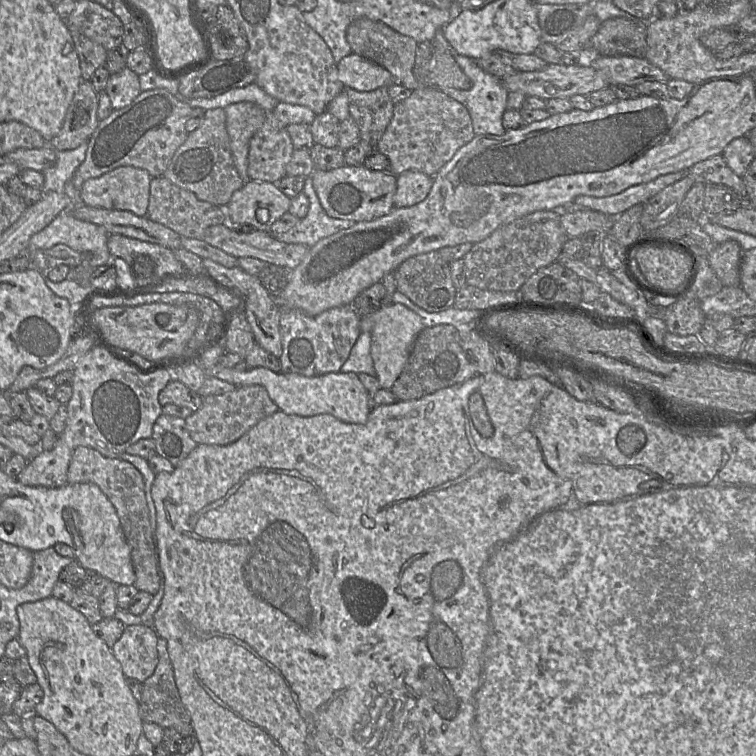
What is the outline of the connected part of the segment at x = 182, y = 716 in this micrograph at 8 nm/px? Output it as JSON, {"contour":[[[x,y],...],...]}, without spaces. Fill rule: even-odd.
{"contour":[[[158,638],[157,649],[159,662],[154,673],[143,682],[139,715],[144,723],[153,722],[164,729],[173,728],[183,737],[194,736],[192,719],[178,692],[173,665],[168,652],[168,644],[164,638]]]}

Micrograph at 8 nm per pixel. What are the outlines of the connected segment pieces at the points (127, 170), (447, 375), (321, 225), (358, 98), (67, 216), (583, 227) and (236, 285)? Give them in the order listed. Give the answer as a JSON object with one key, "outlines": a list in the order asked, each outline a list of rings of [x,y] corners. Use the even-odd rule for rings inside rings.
{"outlines":[[[[121,166],[100,177],[86,180],[80,189],[80,200],[89,207],[129,211],[138,217],[145,217],[151,180],[151,175],[144,169]]],[[[449,324],[424,327],[418,334],[409,359],[390,389],[399,401],[422,398],[440,389],[462,384],[476,376],[476,369],[462,348],[460,331]]],[[[311,175],[305,177],[302,192],[309,200],[308,212],[290,230],[277,235],[275,239],[278,241],[286,244],[304,244],[312,247],[321,239],[348,229],[356,223],[352,220],[336,219],[327,215],[313,187]]],[[[344,87],[347,94],[349,114],[357,124],[360,138],[375,149],[387,129],[394,110],[387,87],[380,87],[368,92],[360,92]]],[[[65,209],[48,226],[30,238],[27,251],[47,250],[55,245],[64,244],[85,255],[85,260],[81,264],[87,264],[95,268],[104,266],[111,261],[107,239],[108,232],[104,227],[76,219],[70,210]]],[[[561,210],[561,224],[568,238],[581,237],[593,230],[609,233],[616,218],[593,210]]],[[[207,258],[202,259],[202,264],[205,270],[204,274],[211,280],[225,287],[231,287],[241,294],[243,297],[243,311],[251,326],[255,342],[279,359],[282,354],[281,335],[279,331],[281,308],[276,301],[271,299],[265,288],[260,284],[257,276],[249,275],[239,267],[227,268]]]]}

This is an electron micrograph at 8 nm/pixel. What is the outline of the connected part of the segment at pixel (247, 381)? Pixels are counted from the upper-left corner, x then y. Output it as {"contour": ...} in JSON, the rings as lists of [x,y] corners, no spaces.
{"contour":[[[219,362],[209,369],[204,369],[206,377],[214,377],[238,386],[260,385],[268,392],[279,410],[286,414],[304,417],[318,414],[331,414],[337,419],[350,424],[364,424],[371,412],[369,392],[356,373],[333,372],[320,376],[307,377],[295,373],[275,373],[268,368],[256,367],[239,371],[227,368]]]}

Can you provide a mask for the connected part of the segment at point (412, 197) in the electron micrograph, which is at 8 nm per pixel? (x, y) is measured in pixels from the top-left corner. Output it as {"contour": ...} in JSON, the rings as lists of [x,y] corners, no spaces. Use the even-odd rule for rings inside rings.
{"contour":[[[407,170],[397,176],[394,207],[411,207],[423,201],[429,194],[433,177],[416,170]]]}

